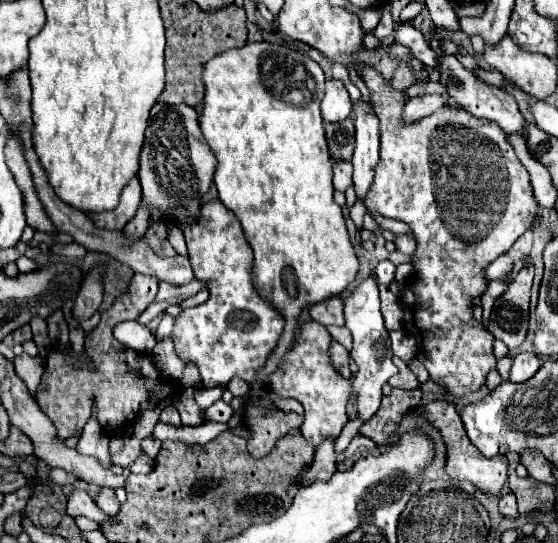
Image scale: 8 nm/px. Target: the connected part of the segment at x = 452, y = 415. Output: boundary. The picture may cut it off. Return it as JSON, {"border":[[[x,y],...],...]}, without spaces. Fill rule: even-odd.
{"border":[[[435,400],[435,402],[429,402],[425,406],[417,406],[417,414],[441,432],[441,436],[445,440],[445,446],[447,446],[445,472],[451,478],[467,480],[467,482],[475,484],[485,494],[499,494],[501,492],[503,484],[507,482],[507,458],[505,456],[485,458],[481,452],[477,452],[477,448],[471,444],[471,440],[465,434],[465,428],[463,428],[461,416],[455,410],[455,404],[451,404],[447,400]]]}

